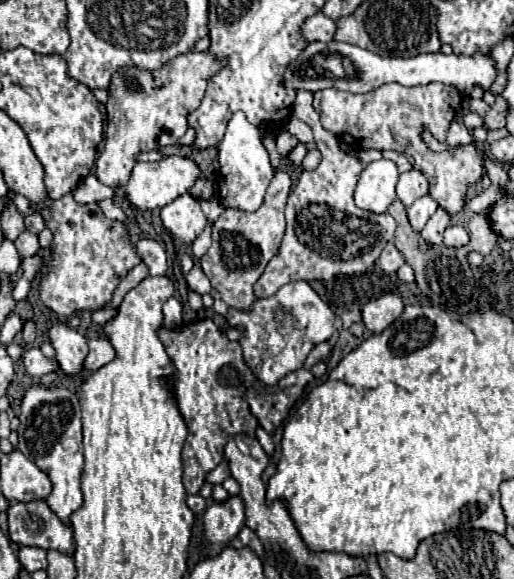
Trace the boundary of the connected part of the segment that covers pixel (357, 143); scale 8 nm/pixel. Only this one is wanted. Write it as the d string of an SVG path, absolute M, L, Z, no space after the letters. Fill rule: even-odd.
M384 84L370 94L352 94L338 88L324 88L314 92L314 110L322 118L322 126L336 134L336 138L354 150L396 150L404 154L410 164L420 170L430 182L430 196L450 216L456 216L468 198L468 190L482 178L484 160L474 144L450 152L432 152L420 138L420 128L428 126L438 142L444 142L446 130L460 108L462 94L458 88L446 84L428 84L406 88L400 84Z

